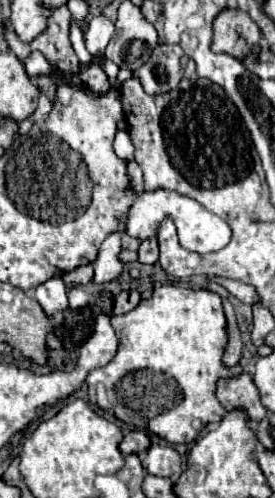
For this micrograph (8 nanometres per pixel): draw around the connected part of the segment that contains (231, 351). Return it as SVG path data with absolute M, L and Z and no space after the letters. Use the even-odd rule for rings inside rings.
M224 300L224 310L226 310L226 318L228 318L228 346L224 352L224 364L226 366L236 366L240 356L242 356L242 336L238 330L238 322L236 322L236 314L234 308L228 300Z

